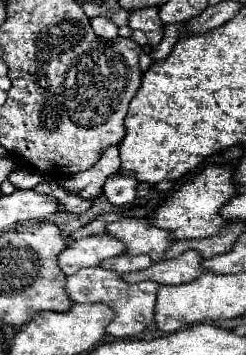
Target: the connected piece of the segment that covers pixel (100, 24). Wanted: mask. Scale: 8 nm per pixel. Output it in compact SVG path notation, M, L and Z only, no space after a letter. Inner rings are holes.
M94 17L90 23L92 23L92 29L98 37L102 37L102 39L118 37L118 27L112 23L110 17Z

